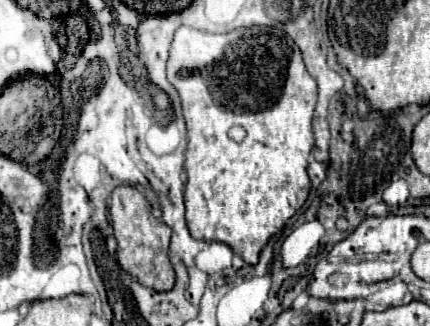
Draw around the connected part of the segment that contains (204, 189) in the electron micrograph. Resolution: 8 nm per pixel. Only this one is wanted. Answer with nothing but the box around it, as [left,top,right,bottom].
[168,26,318,264]

